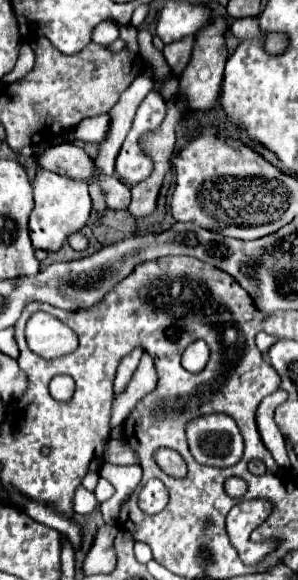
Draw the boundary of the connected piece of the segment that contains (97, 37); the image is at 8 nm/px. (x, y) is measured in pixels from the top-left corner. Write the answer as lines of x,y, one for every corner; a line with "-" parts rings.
100,22
92,30
92,42
94,44
110,44
118,38
118,28
112,22

